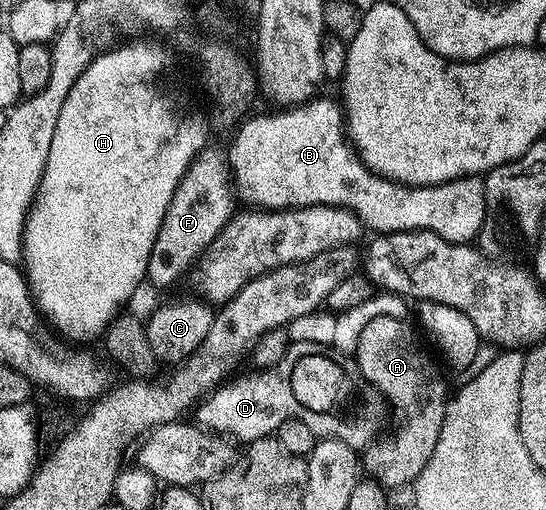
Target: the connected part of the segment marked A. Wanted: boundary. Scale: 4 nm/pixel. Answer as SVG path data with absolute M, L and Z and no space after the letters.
M377 317L361 329L353 359L367 383L372 383L395 410L395 432L380 434L362 452L361 467L380 488L414 484L433 455L445 420L449 392L435 363L423 352L413 328L403 319Z

